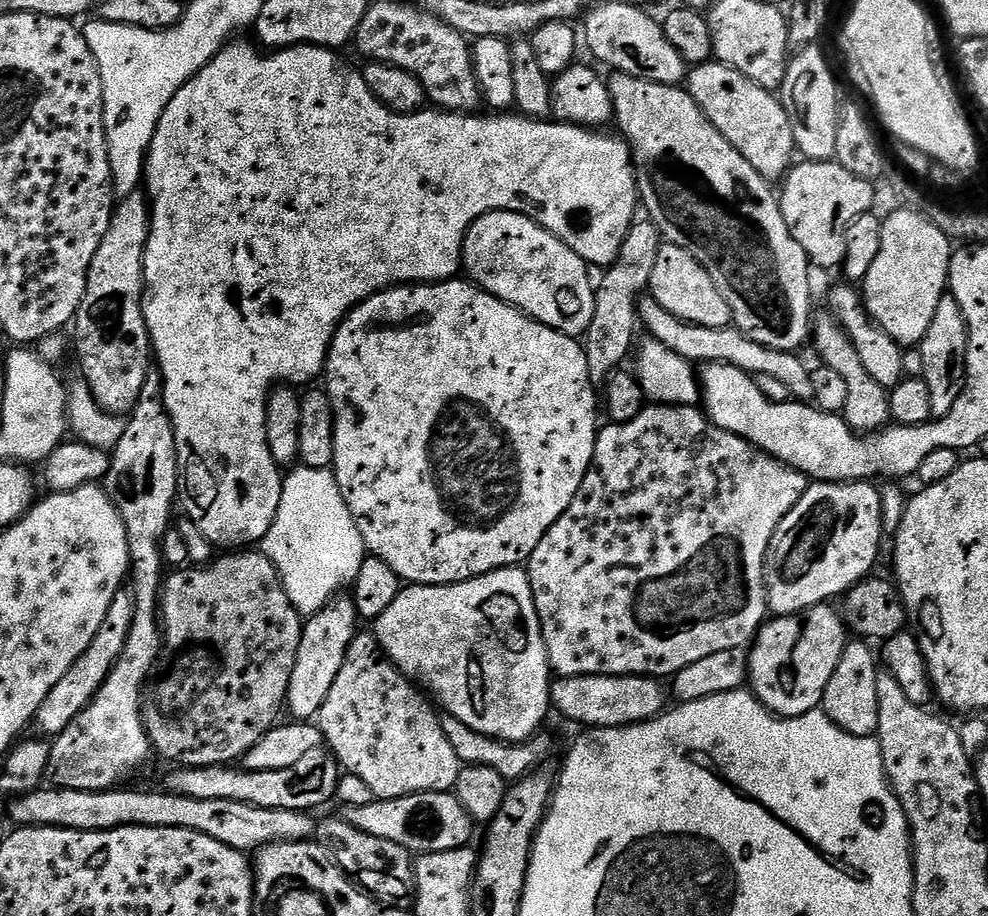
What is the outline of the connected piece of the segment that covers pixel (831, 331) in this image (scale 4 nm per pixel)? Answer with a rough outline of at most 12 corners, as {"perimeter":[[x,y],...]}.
{"perimeter":[[817,311],[819,363],[846,382],[842,413],[853,432],[889,423],[889,389],[870,378],[831,311]]}

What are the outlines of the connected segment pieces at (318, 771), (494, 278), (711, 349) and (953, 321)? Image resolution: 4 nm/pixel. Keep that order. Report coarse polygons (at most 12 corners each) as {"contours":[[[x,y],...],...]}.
{"contours":[[[310,750],[286,770],[181,767],[167,791],[308,812],[342,769]],[[521,212],[464,239],[477,288],[567,336],[594,318],[589,265]],[[651,295],[638,320],[653,340],[693,365],[770,374],[814,401],[809,365],[754,342],[742,329],[698,326]],[[950,294],[918,347],[933,417],[964,389],[966,318]]]}

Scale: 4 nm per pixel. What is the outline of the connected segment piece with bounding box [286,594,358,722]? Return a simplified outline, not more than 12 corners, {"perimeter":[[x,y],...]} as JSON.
{"perimeter":[[333,596],[304,620],[286,701],[319,713],[358,634],[356,604]]}

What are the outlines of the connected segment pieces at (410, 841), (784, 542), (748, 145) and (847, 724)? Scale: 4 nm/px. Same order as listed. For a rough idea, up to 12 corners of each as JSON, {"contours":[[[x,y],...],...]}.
{"contours":[[[452,792],[348,806],[342,819],[410,854],[469,847]],[[812,482],[764,563],[794,616],[869,575],[886,536],[872,482]],[[719,62],[686,90],[765,180],[797,155],[775,91]],[[842,650],[822,711],[846,734],[875,736],[878,656]]]}

